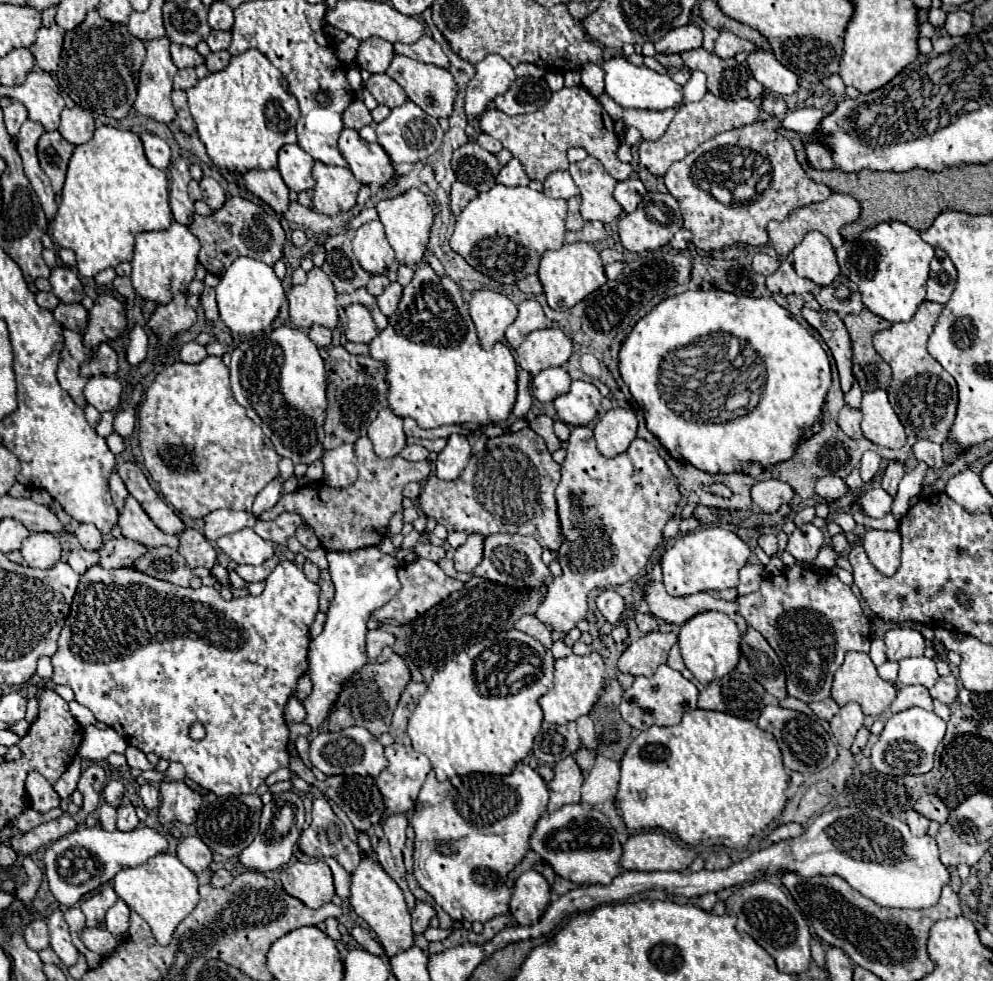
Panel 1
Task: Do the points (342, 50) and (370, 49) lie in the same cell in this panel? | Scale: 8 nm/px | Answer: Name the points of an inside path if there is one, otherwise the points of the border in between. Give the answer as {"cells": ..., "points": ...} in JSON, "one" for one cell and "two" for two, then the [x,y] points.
{"cells":"two","points":[[355,61],[358,49],[360,48],[362,41]]}

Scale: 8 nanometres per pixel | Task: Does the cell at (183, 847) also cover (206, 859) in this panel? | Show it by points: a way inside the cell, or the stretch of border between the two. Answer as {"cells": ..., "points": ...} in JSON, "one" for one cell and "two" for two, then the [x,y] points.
{"cells":"one","points":[[184,849]]}

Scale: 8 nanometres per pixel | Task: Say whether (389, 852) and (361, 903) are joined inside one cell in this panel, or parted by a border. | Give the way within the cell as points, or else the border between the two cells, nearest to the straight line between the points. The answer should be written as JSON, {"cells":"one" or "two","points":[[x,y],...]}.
{"cells":"two","points":[[374,854],[378,863],[384,868],[384,871],[402,889],[408,911],[411,914]]}

